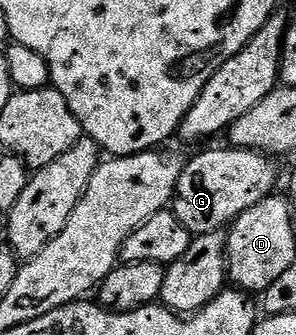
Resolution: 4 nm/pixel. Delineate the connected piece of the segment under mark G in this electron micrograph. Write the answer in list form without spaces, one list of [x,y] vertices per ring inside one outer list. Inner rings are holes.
[[[227,147],[228,149],[208,149],[205,153],[200,153],[197,155],[193,161],[189,160],[187,164],[184,166],[184,170],[182,171],[182,175],[178,179],[178,183],[176,184],[176,195],[172,198],[170,202],[170,208],[173,213],[178,215],[178,219],[189,229],[191,233],[194,235],[199,235],[202,233],[219,233],[225,227],[231,226],[232,222],[236,220],[236,218],[242,216],[247,209],[250,207],[254,207],[254,203],[258,203],[264,197],[273,196],[274,190],[272,189],[276,185],[276,165],[271,156],[267,153],[262,153],[258,149],[237,149],[235,147]]]

